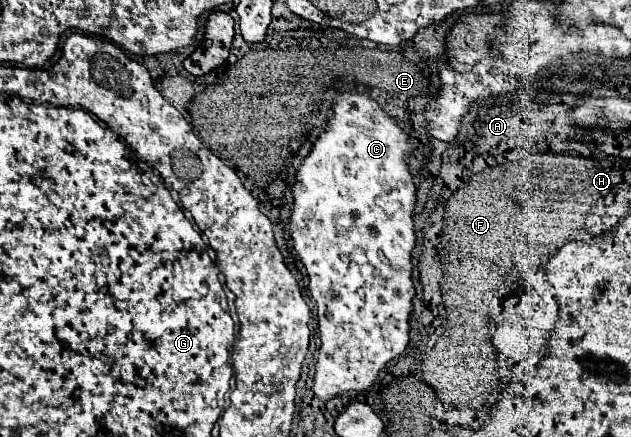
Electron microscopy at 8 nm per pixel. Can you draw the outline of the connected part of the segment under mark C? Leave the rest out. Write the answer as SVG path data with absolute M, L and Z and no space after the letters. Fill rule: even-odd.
M342 93L338 101L332 107L334 117L328 121L326 131L316 139L314 149L306 157L306 161L298 169L298 183L294 185L294 209L290 217L290 235L294 241L294 249L300 255L308 277L310 277L310 295L316 301L316 315L318 315L318 329L320 329L320 341L322 347L318 351L316 361L316 373L314 373L314 393L328 401L344 391L364 391L368 389L374 379L378 377L380 369L404 353L408 345L408 317L412 311L412 297L414 297L414 283L412 283L412 249L416 245L414 225L412 225L412 209L416 201L416 185L412 181L412 175L406 165L406 153L410 151L410 137L396 125L394 119L388 117L386 111L378 103L374 103L370 97L360 93Z

